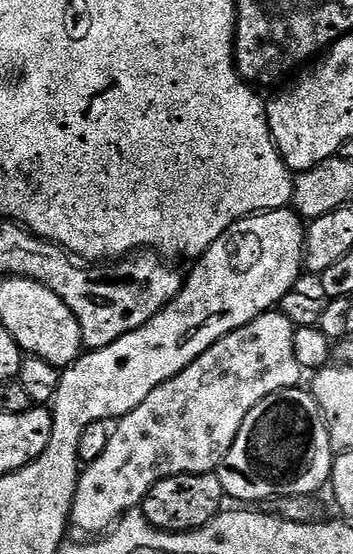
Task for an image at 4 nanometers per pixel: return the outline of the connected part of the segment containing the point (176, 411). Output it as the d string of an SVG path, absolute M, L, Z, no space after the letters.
M273 308L266 314L260 314L254 320L250 320L250 324L230 332L225 338L220 338L213 346L206 348L206 352L202 352L202 356L198 356L198 360L194 360L185 370L178 372L178 376L174 376L170 380L166 380L158 388L154 388L154 392L150 392L150 396L146 396L146 400L142 404L138 404L138 408L134 408L115 423L114 429L109 436L109 443L106 444L106 450L102 452L102 456L86 466L86 469L81 473L79 482L76 483L76 495L72 501L70 515L71 525L73 527L77 526L84 533L84 536L92 536L97 532L107 531L115 526L125 514L135 511L147 498L148 493L152 491L154 484L158 484L158 480L178 476L179 474L213 473L217 469L216 465L219 467L223 463L224 457L228 455L228 449L234 444L234 440L238 436L250 408L254 408L254 404L266 400L266 396L270 396L274 392L299 387L301 385L300 377L302 377L302 371L296 355L296 326L279 309Z

